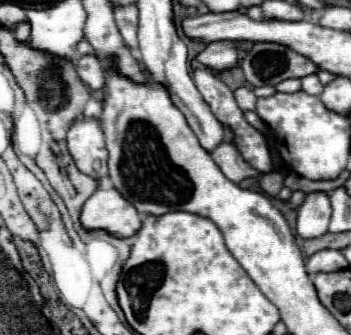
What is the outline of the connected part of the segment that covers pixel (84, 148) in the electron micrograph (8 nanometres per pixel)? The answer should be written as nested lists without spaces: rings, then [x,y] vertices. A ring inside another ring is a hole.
[[[80,116],[78,122],[74,122],[68,130],[68,152],[82,174],[96,180],[108,174],[104,134],[98,118]]]

